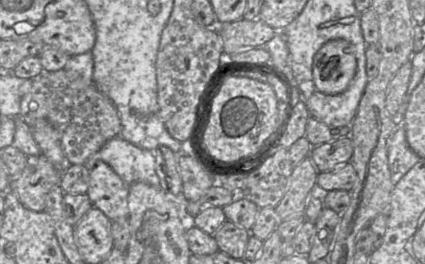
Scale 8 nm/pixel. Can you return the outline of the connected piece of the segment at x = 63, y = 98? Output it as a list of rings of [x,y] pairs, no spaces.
[[[64,69],[55,71],[55,72],[45,72],[43,71],[42,74],[35,78],[29,78],[32,81],[31,89],[28,93],[26,93],[20,102],[20,117],[31,129],[35,125],[35,122],[38,119],[46,119],[52,126],[59,132],[60,134],[60,141],[62,150],[65,155],[66,164],[67,165],[84,165],[87,159],[93,155],[94,153],[98,152],[109,140],[118,136],[121,131],[121,121],[118,114],[118,111],[111,100],[105,96],[99,89],[93,84],[86,89],[75,89],[71,87],[71,82],[67,78],[66,71]]]

